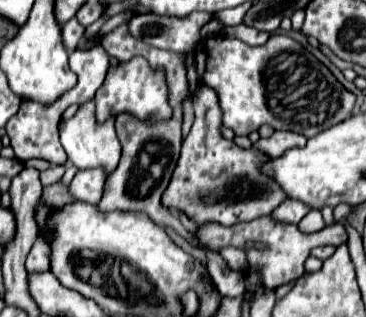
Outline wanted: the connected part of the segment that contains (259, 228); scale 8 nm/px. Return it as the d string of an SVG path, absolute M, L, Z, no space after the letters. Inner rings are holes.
M263 216L263 218L255 218L251 222L241 222L235 226L221 226L217 222L209 222L209 224L199 224L195 238L199 240L201 246L205 246L207 250L219 254L219 248L223 246L235 246L235 248L243 248L247 254L247 262L251 266L259 268L259 276L261 276L261 284L267 290L275 290L277 286L283 286L291 280L301 278L301 274L305 274L303 264L307 260L307 256L311 254L311 250L315 246L333 245L338 247L347 242L347 232L343 228L341 222L337 222L333 226L327 226L321 231L307 234L301 232L295 224L281 224L275 222L271 216ZM247 244L265 244L265 248L257 248L257 246L247 246Z

